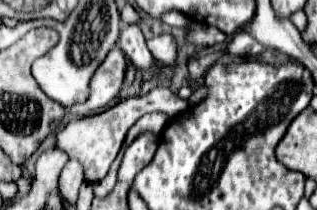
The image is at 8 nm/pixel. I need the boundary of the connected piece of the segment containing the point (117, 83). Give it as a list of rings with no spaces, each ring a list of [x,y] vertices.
[[[115,46],[103,64],[97,68],[93,80],[91,80],[91,96],[85,104],[71,108],[77,114],[91,114],[97,108],[105,108],[111,100],[117,98],[123,82],[125,82],[125,70],[127,70],[127,56],[121,52],[119,46]]]

